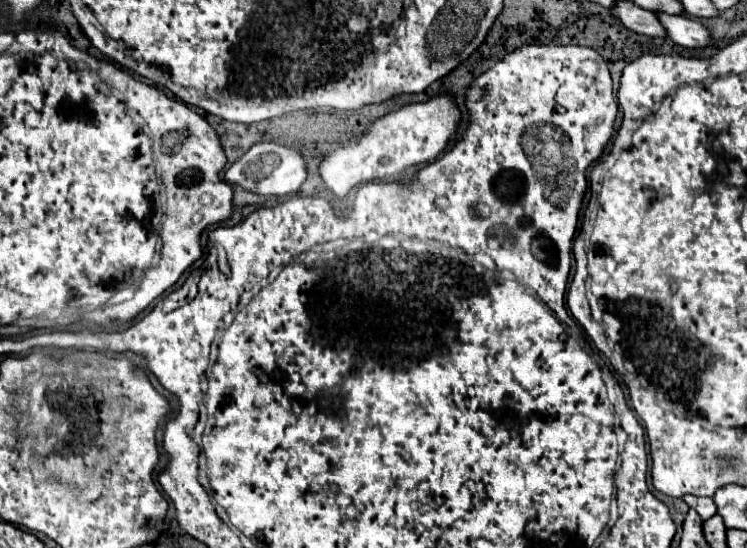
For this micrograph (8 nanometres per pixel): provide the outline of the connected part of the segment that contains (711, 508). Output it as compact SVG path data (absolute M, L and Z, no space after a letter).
M683 496L683 500L689 504L689 508L695 508L699 512L699 516L703 520L709 520L711 516L717 514L717 506L713 502L713 498L705 498L705 496Z

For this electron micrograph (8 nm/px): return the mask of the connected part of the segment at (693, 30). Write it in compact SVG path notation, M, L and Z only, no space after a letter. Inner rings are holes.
M659 14L661 22L665 24L669 38L685 48L705 48L711 42L711 32L699 20L691 20L687 16L669 16Z

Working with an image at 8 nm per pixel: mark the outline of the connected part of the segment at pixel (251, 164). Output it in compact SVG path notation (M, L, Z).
M259 142L251 146L239 162L235 162L227 172L225 180L231 184L239 184L249 192L263 194L263 196L285 196L295 194L299 186L307 178L307 162L303 158L303 152L299 148L283 146L277 142Z

